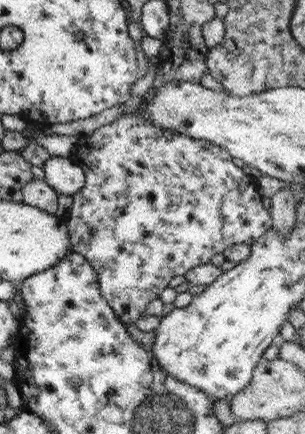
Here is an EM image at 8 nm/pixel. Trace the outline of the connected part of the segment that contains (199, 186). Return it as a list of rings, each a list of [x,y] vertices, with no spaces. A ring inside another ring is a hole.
[[[137,105],[132,112],[125,112],[117,118],[113,124],[103,126],[91,135],[83,137],[77,143],[76,150],[71,154],[72,161],[79,165],[86,176],[83,188],[73,196],[73,205],[65,215],[68,235],[72,244],[72,250],[86,257],[94,271],[98,274],[99,290],[107,304],[115,311],[119,321],[126,325],[135,325],[137,320],[145,314],[145,308],[151,300],[157,300],[162,290],[169,286],[169,282],[176,276],[184,276],[187,271],[202,264],[209,264],[211,258],[221,254],[226,248],[237,243],[250,245],[257,240],[266,230],[272,228],[272,216],[270,211],[263,206],[262,196],[258,191],[256,179],[247,175],[242,168],[233,163],[233,156],[220,146],[215,146],[208,140],[195,140],[185,136],[182,132],[161,129],[159,125],[147,121],[140,114],[140,106]]]

